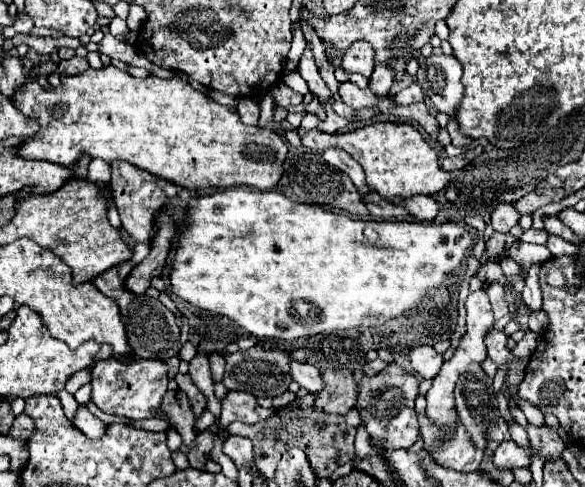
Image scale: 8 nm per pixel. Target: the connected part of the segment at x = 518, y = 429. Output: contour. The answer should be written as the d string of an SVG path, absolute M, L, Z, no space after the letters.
M512 422L510 424L510 436L512 436L512 440L520 446L520 448L524 448L526 450L526 454L532 458L532 452L530 452L530 440L528 440L528 434L526 434L526 430L518 424L518 422Z

